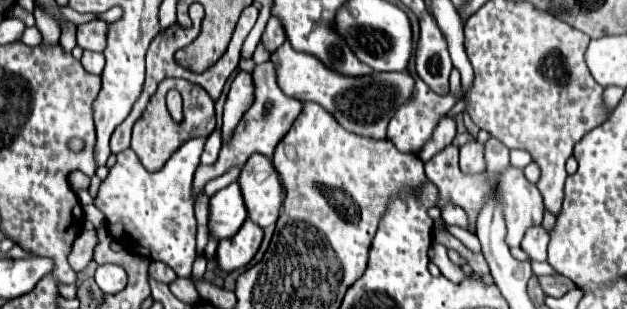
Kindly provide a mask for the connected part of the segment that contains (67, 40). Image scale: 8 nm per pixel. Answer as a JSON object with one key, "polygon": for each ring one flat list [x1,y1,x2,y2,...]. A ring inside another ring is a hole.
{"polygon":[[67,21,61,28,60,44,67,52,71,52,77,45,76,42,76,25]]}

